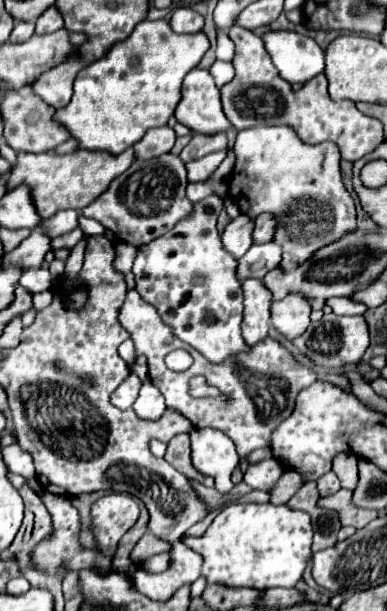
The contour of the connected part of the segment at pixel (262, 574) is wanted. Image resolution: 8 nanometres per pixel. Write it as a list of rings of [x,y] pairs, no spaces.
[[[229,504],[217,514],[207,532],[195,538],[193,550],[203,556],[201,576],[207,578],[207,584],[223,584],[229,588],[255,588],[255,590],[295,588],[295,584],[301,580],[307,568],[307,562],[313,556],[311,552],[313,535],[311,516],[305,512],[271,504]]]

